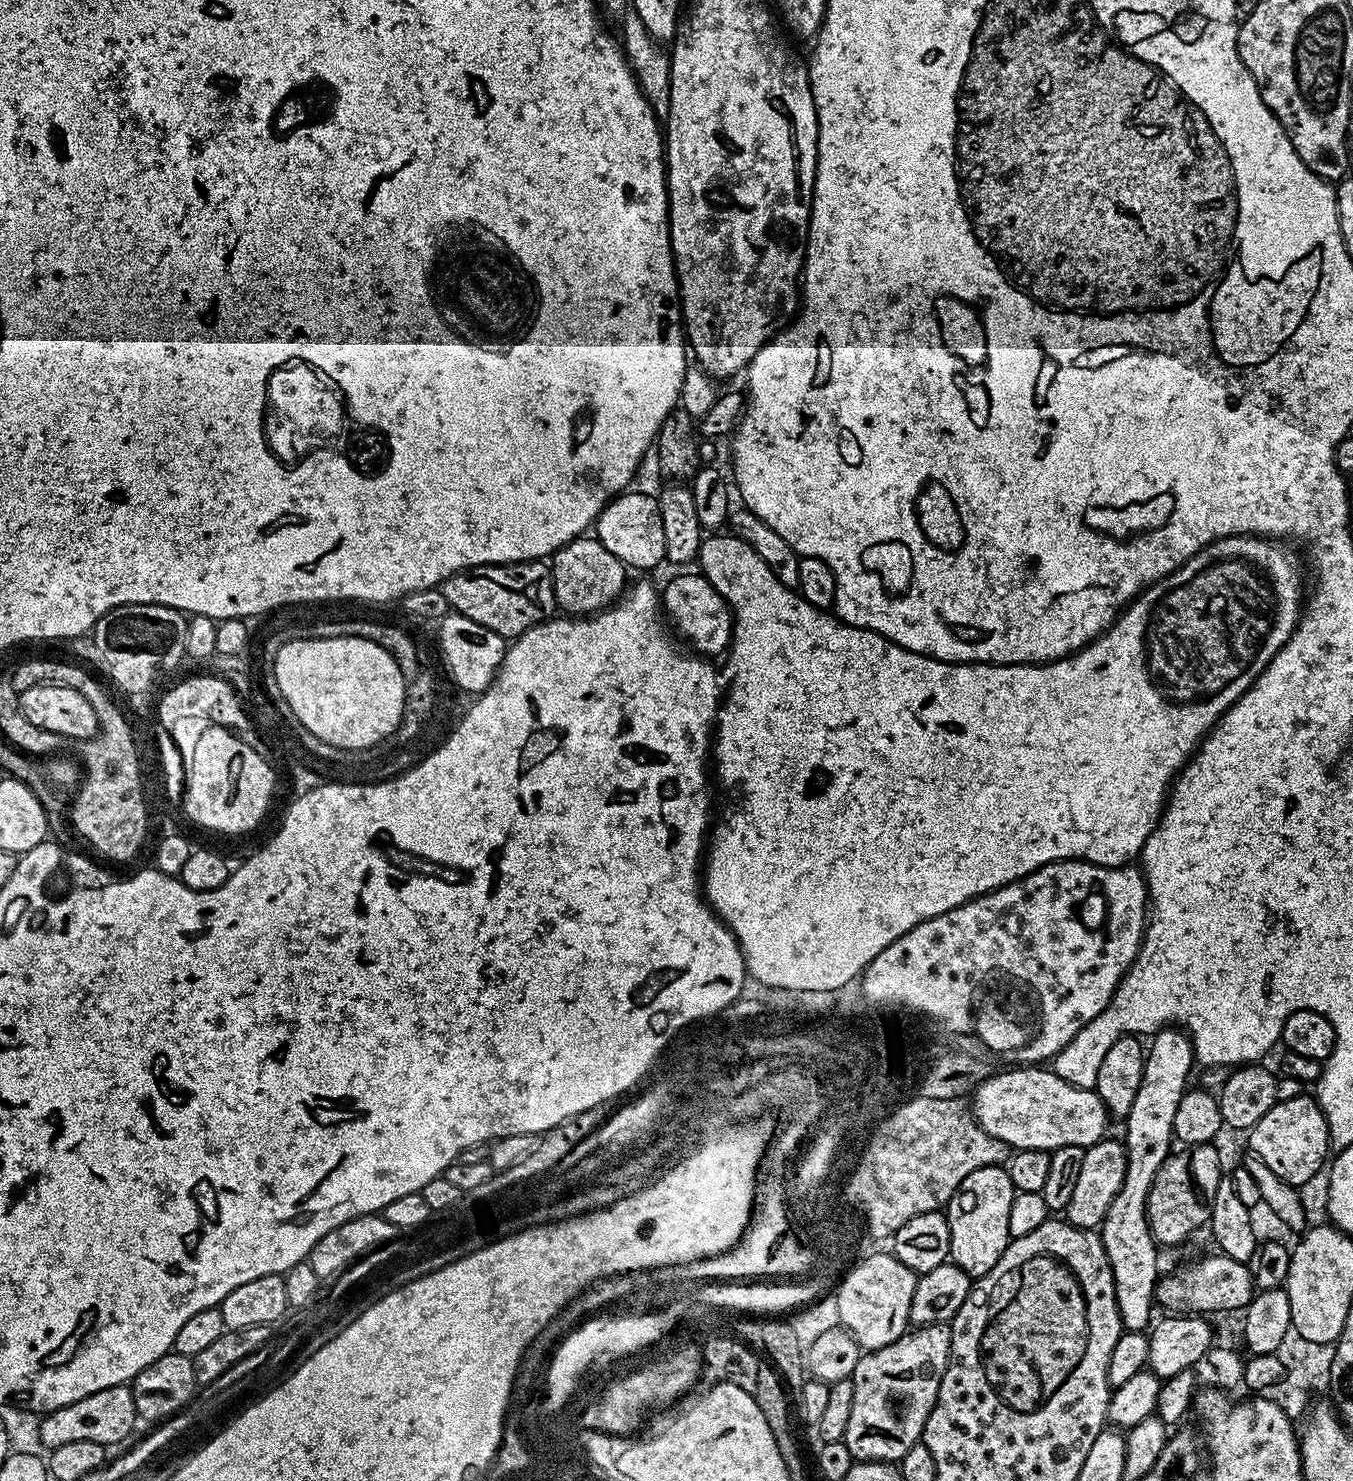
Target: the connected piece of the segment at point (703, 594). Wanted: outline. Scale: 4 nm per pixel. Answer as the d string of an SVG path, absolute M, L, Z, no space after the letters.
M692 570L681 571L684 572L681 576L674 577L662 588L662 612L674 632L676 627L675 635L693 653L716 658L719 652L727 653L732 643L732 610L703 574L696 570L688 571Z

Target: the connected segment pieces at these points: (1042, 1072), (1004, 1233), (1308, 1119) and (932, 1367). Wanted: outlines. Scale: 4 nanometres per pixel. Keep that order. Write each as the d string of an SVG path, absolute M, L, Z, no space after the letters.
M1037 1065L993 1073L974 1088L970 1110L980 1128L1017 1151L1053 1152L1062 1146L1074 1145L1086 1149L1105 1137L1106 1122L1110 1118L1093 1089L1075 1087L1050 1068Z
M1007 1167L979 1168L974 1170L958 1186L951 1202L946 1205L946 1215L950 1226L951 1263L956 1264L968 1276L979 1278L1002 1258L1010 1239L1010 1206L1014 1187L1008 1176Z
M1308 1094L1289 1100L1277 1100L1274 1107L1266 1110L1262 1118L1258 1118L1258 1122L1247 1136L1250 1152L1264 1162L1283 1182L1295 1186L1310 1183L1319 1174L1320 1167L1322 1172L1330 1156L1328 1123L1320 1105Z
M925 1324L905 1331L890 1346L882 1346L873 1352L865 1351L858 1366L851 1374L854 1386L854 1407L850 1410L850 1422L846 1422L844 1445L850 1450L853 1461L870 1464L896 1464L918 1443L921 1443L924 1427L936 1405L938 1390L950 1362L952 1330L948 1324Z

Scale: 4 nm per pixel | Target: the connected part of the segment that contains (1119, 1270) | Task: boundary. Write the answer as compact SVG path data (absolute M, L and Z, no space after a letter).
M1169 1026L1155 1033L1151 1040L1152 1045L1147 1045L1144 1057L1142 1082L1138 1086L1138 1094L1134 1094L1134 1106L1130 1106L1125 1123L1128 1125L1122 1135L1128 1158L1125 1178L1098 1228L1114 1274L1120 1319L1129 1332L1144 1332L1153 1319L1152 1308L1158 1283L1158 1245L1152 1238L1152 1226L1148 1222L1148 1195L1162 1162L1173 1151L1174 1114L1178 1110L1178 1102L1182 1102L1182 1094L1189 1087L1188 1075L1194 1069L1192 1042L1183 1031Z

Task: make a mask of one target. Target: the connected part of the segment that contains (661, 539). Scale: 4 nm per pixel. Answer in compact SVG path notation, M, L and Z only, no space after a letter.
M633 490L625 491L623 494L610 500L603 511L600 512L600 516L594 525L594 536L595 539L602 542L602 546L606 546L606 550L610 550L610 554L614 554L614 558L618 558L622 563L625 564L629 569L632 568L656 568L661 563L662 565L666 560L666 534L662 530L662 509L660 509L659 499L655 495L647 496L644 492L632 492Z

